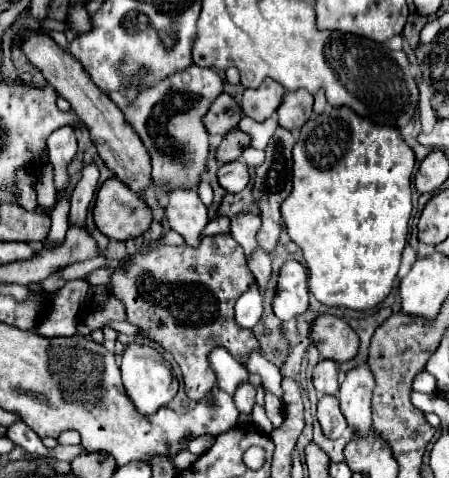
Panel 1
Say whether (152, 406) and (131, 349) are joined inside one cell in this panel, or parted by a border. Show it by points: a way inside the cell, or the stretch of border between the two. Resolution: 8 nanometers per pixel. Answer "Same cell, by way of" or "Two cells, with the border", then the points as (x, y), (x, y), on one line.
Same cell, by way of (137, 366)

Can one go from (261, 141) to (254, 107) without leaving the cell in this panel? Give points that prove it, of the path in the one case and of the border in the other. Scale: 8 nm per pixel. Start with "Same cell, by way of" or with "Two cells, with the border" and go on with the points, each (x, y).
Two cells, with the border (241, 111), (244, 111), (250, 118), (256, 120), (256, 122), (264, 122), (264, 120), (274, 117)

